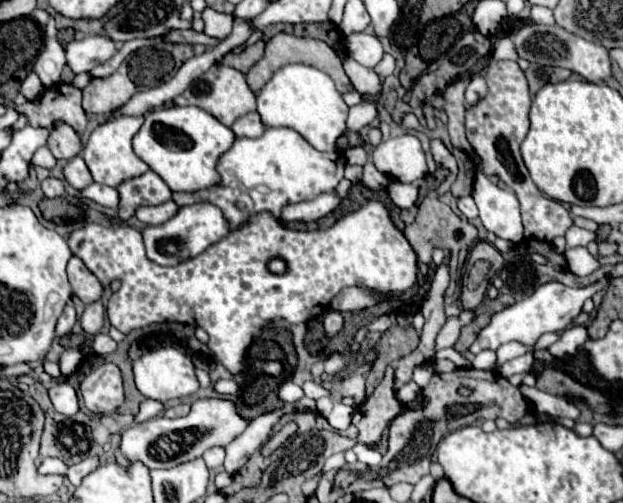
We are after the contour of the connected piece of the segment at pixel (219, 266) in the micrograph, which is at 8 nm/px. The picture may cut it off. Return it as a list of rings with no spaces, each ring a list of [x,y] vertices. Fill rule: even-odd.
[[[368,200],[365,205],[361,206],[359,210],[339,218],[331,228],[327,230],[313,230],[313,232],[305,232],[305,230],[289,230],[285,228],[277,218],[273,218],[269,212],[261,212],[261,214],[255,214],[253,218],[249,218],[245,224],[241,224],[239,228],[231,230],[227,238],[223,238],[221,242],[217,242],[215,246],[211,246],[209,250],[205,250],[201,256],[197,258],[191,258],[191,260],[185,260],[177,266],[157,266],[153,260],[147,258],[145,254],[145,246],[143,246],[143,238],[141,238],[141,232],[127,226],[127,224],[121,224],[121,226],[101,226],[101,224],[85,224],[77,230],[71,230],[69,236],[67,236],[67,244],[71,248],[71,252],[75,256],[79,256],[83,260],[83,264],[97,276],[101,278],[103,286],[105,286],[105,280],[119,280],[123,286],[119,288],[119,292],[115,292],[107,304],[107,314],[109,314],[109,322],[111,326],[115,326],[117,330],[121,330],[123,334],[129,334],[131,330],[137,330],[137,328],[143,328],[143,326],[149,326],[149,324],[155,324],[155,322],[181,322],[181,324],[195,324],[199,328],[203,328],[207,334],[209,334],[209,348],[215,352],[215,356],[221,360],[221,364],[233,374],[233,378],[243,384],[247,378],[249,378],[249,362],[245,360],[245,354],[247,354],[247,348],[251,344],[251,336],[255,332],[261,330],[261,326],[265,326],[267,322],[275,322],[275,320],[287,320],[289,324],[305,324],[309,322],[311,318],[317,318],[321,314],[325,314],[331,298],[345,286],[363,286],[363,288],[369,288],[369,290],[377,290],[377,292],[405,292],[407,288],[411,288],[415,282],[417,282],[417,256],[411,248],[411,244],[407,242],[407,238],[395,228],[395,224],[391,222],[389,212],[382,202],[376,200]],[[271,258],[283,258],[287,262],[287,272],[285,274],[273,274],[269,272],[267,268],[267,262]]]

